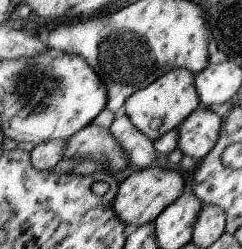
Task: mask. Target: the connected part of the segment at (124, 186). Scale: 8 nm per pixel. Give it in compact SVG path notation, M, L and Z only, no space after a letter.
M156 164L135 172L129 171L119 184L119 191L115 195L113 211L117 213L117 217L126 225L139 227L143 224L154 223L155 219L171 203L183 195L183 192L186 190L184 182L177 167L161 168Z

